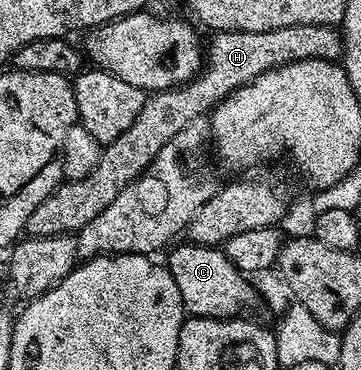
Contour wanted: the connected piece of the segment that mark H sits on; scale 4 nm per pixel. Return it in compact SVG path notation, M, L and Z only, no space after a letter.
M327 24L291 26L283 30L267 30L266 32L219 32L212 39L213 45L210 48L208 45L203 56L203 67L195 79L190 80L187 84L179 85L178 88L168 88L166 92L152 93L146 99L143 110L139 110L139 118L135 118L131 130L119 134L119 138L115 138L115 142L102 147L99 166L95 166L95 170L91 170L91 174L87 174L87 178L65 180L58 184L57 189L50 196L43 198L43 202L39 202L39 206L35 206L35 210L31 210L31 218L27 218L25 223L25 236L76 234L80 228L87 226L87 222L92 222L97 215L103 214L103 210L107 210L107 206L111 206L111 202L115 202L115 198L119 198L119 190L123 190L128 184L145 175L147 166L151 166L155 154L159 154L159 150L163 150L163 146L167 146L167 142L171 142L171 138L175 138L175 134L179 134L179 130L183 130L183 126L212 113L226 96L229 96L235 89L242 88L244 84L249 84L259 74L272 68L281 68L284 64L290 64L296 60L337 62L343 56L342 33L336 27Z

